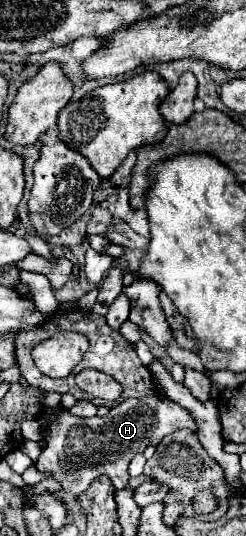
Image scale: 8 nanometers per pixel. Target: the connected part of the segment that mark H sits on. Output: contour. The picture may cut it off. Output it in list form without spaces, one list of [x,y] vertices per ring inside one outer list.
[[[161,393],[143,399],[125,399],[109,409],[105,417],[75,417],[67,409],[55,415],[55,421],[45,429],[45,447],[35,463],[39,471],[53,473],[63,489],[71,495],[81,495],[95,477],[107,475],[115,489],[125,489],[129,481],[127,465],[133,455],[143,453],[149,445],[159,441],[177,429],[197,429],[193,417],[179,405],[171,403]]]

